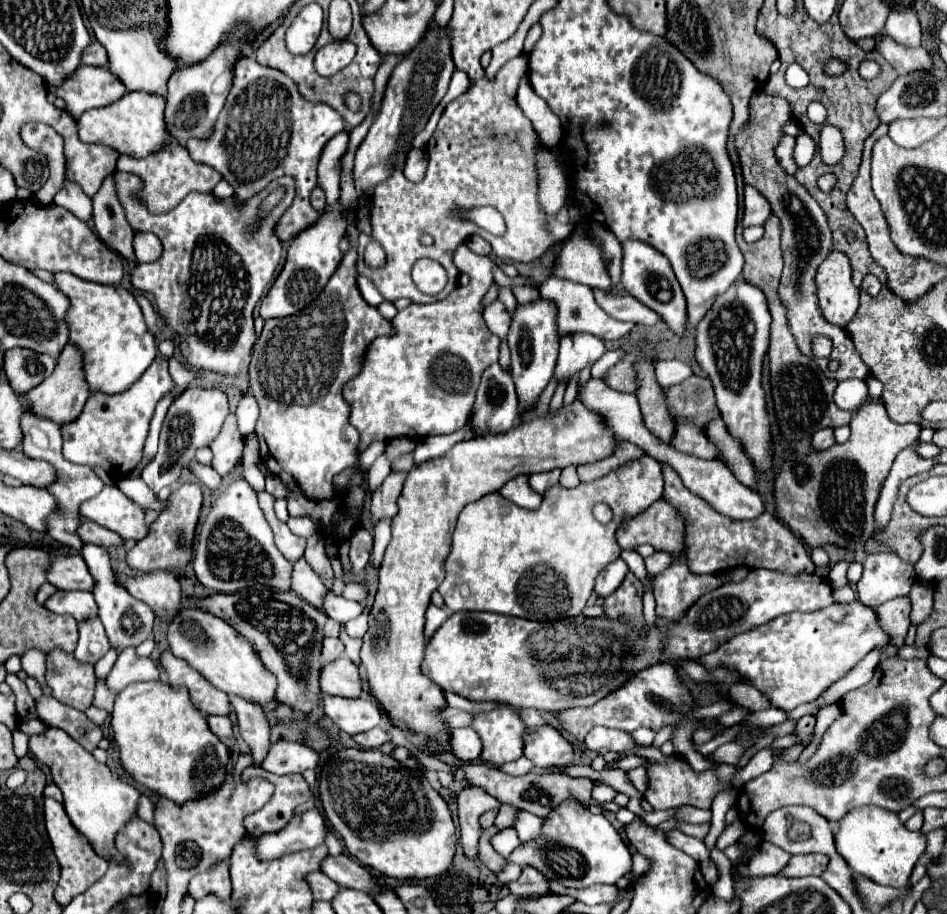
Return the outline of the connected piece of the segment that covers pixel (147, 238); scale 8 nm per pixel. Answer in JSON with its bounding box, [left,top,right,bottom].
[133,231,161,263]

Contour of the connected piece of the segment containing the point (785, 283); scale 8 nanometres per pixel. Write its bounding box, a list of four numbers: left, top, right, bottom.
[737,91,869,381]

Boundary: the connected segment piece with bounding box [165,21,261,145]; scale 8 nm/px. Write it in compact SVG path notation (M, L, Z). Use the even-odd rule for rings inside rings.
M247 21L235 25L221 45L199 65L185 65L179 67L169 79L169 93L167 93L167 109L165 109L165 123L169 135L185 145L189 137L207 137L215 125L217 115L223 109L225 97L229 95L229 85L233 81L233 65L239 57L253 45L253 41L261 35L261 29L255 29Z

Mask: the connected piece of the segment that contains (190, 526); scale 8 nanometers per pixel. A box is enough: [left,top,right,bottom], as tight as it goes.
[125,483,203,573]

